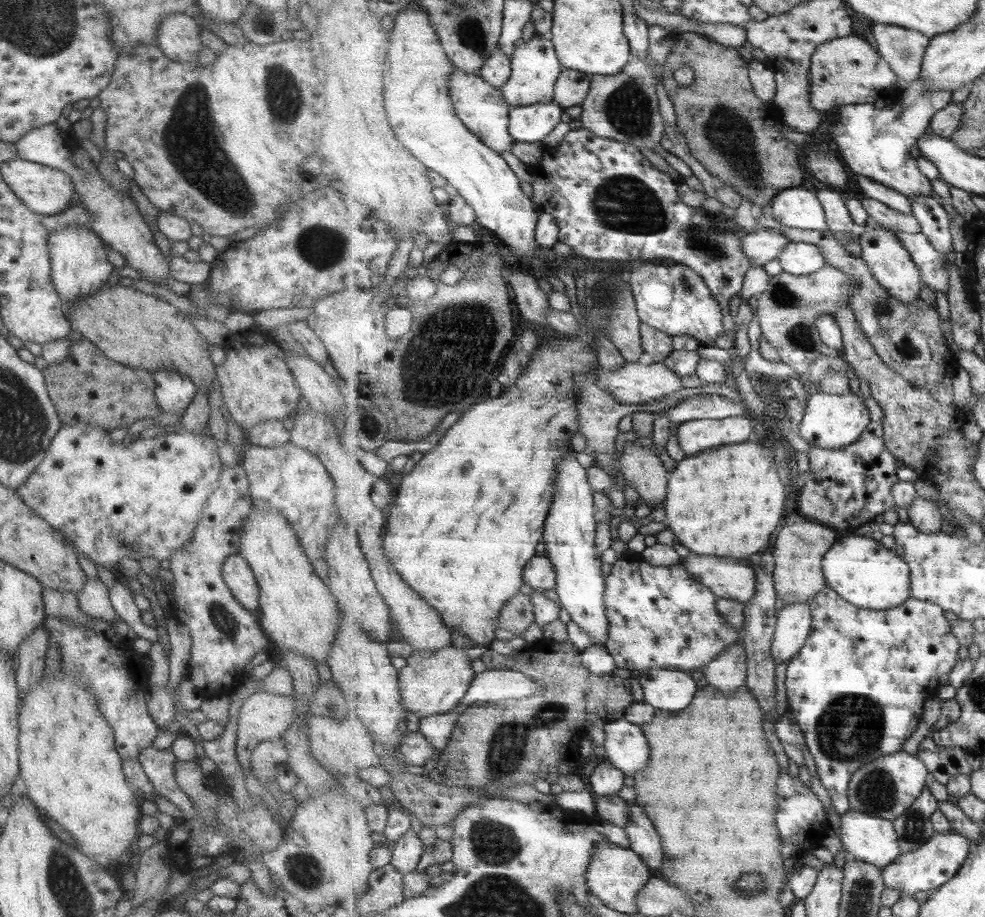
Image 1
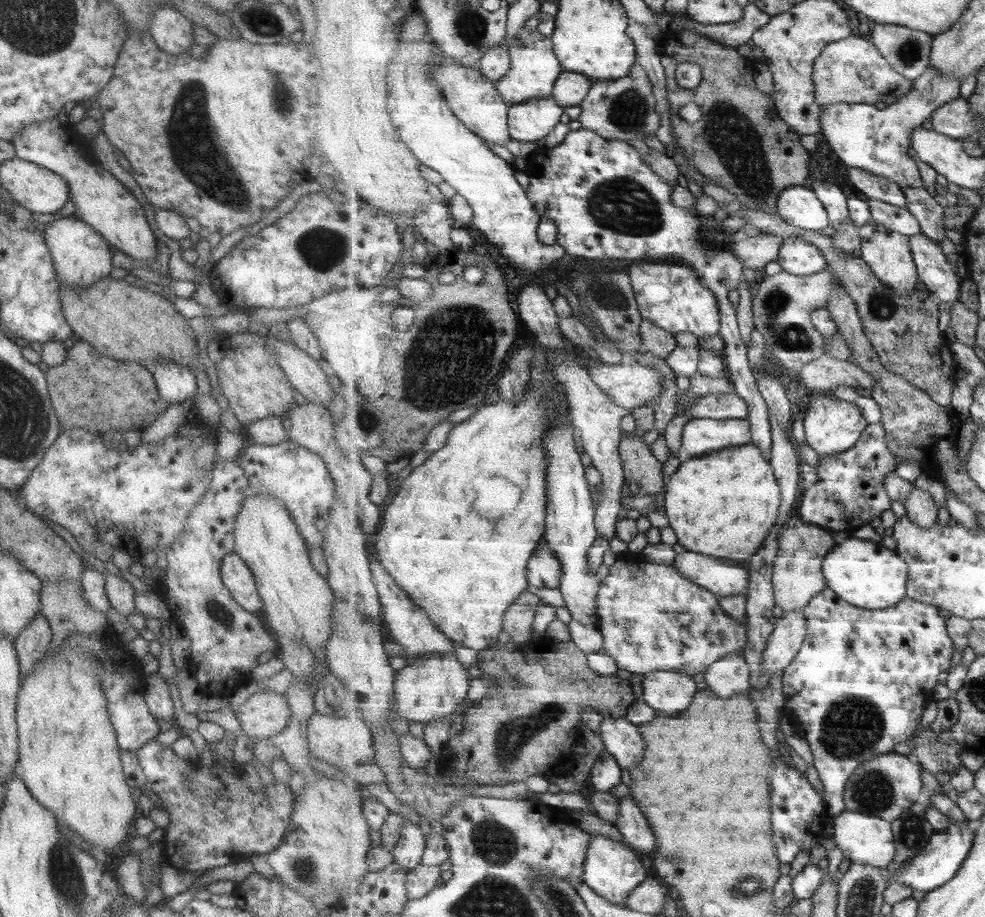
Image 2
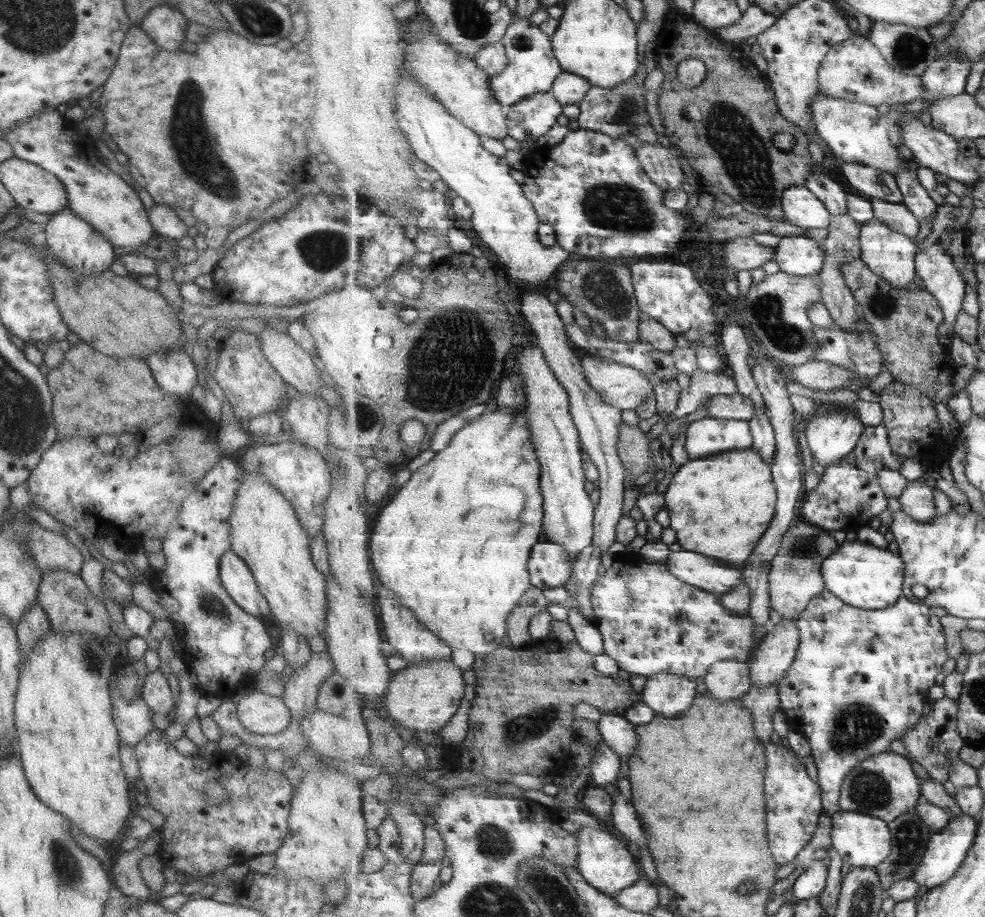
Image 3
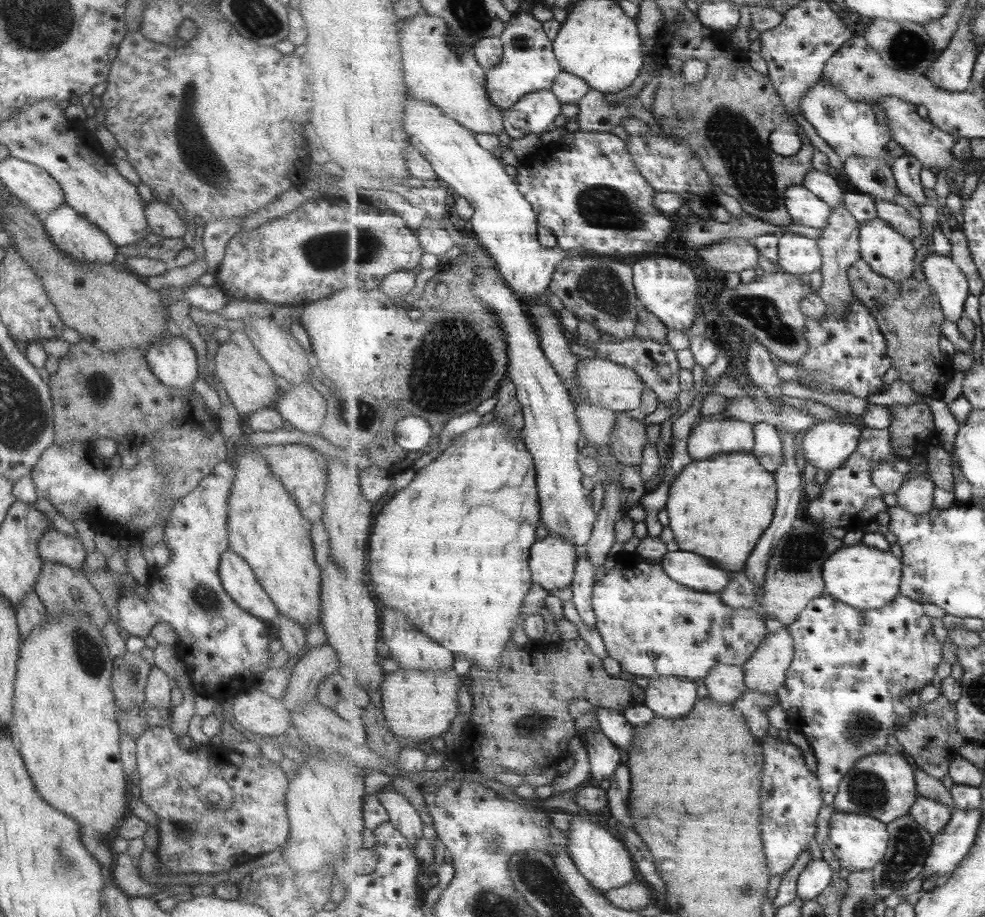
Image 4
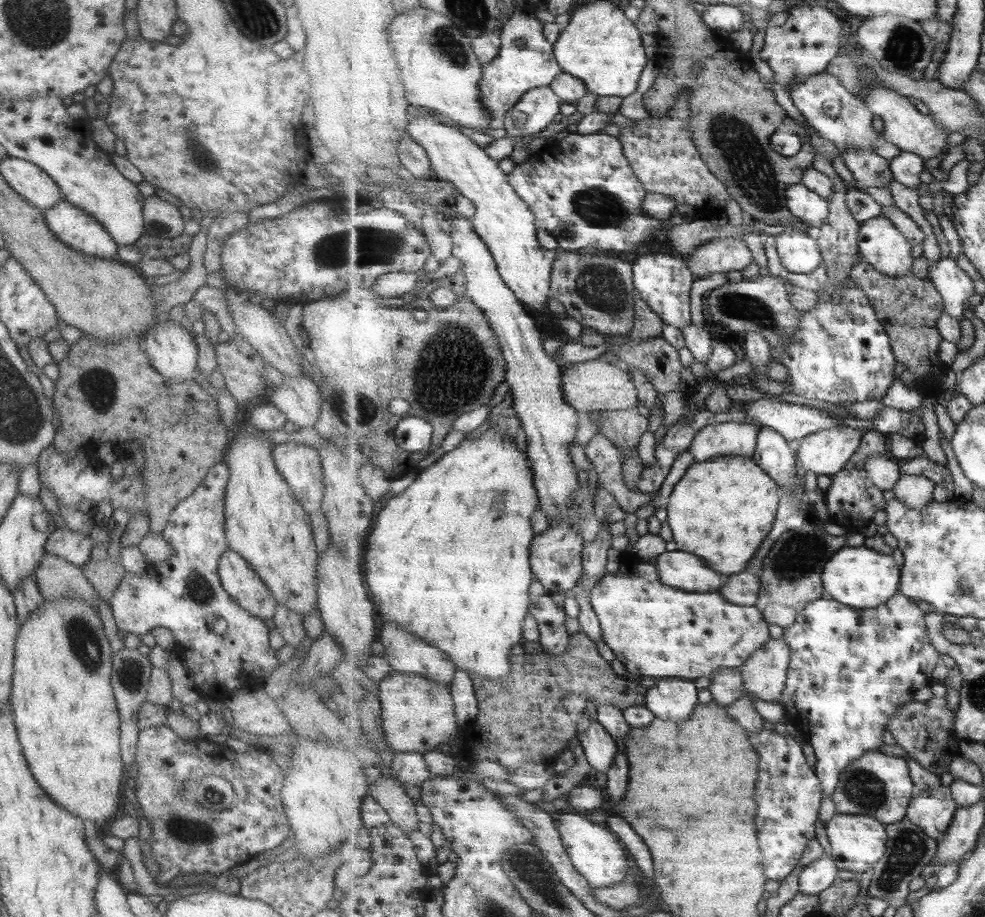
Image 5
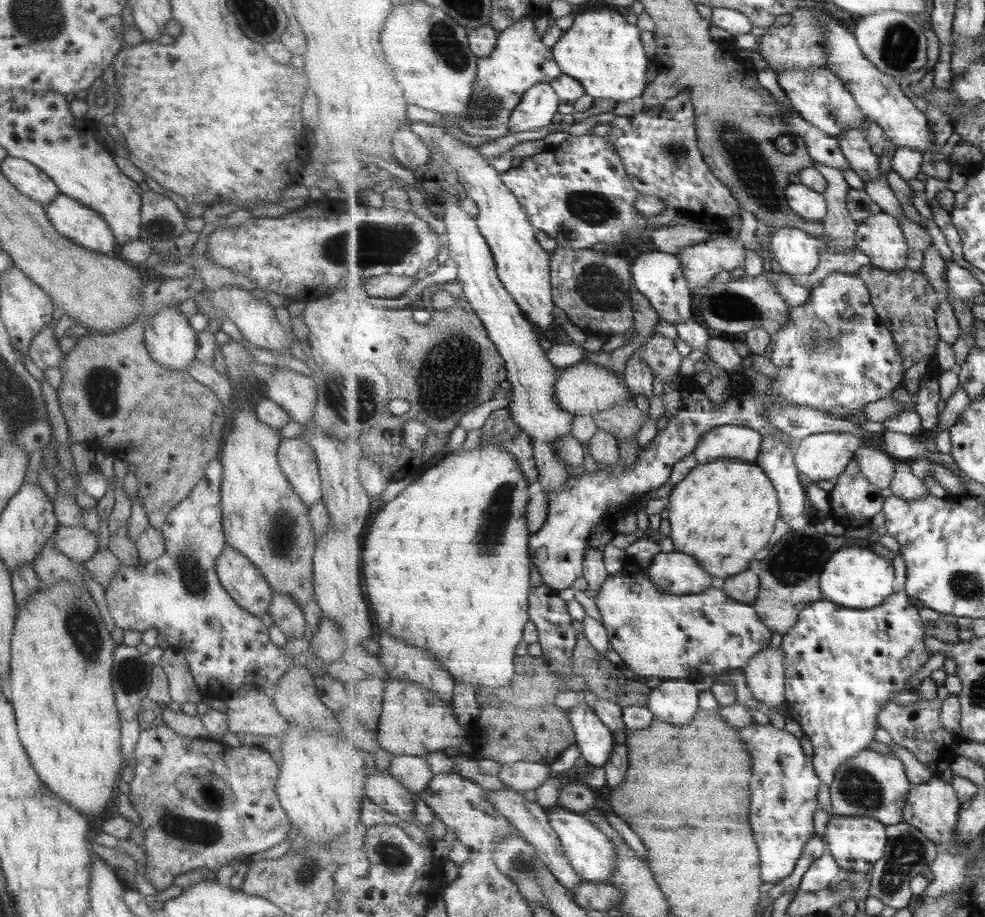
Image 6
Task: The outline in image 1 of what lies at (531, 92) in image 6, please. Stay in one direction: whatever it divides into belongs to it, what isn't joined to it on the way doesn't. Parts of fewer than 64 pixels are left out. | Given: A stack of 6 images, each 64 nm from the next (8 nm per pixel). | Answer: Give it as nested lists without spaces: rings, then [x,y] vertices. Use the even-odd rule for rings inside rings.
[[[557,103],[510,108],[510,133],[516,142],[543,142],[561,122],[564,109]]]

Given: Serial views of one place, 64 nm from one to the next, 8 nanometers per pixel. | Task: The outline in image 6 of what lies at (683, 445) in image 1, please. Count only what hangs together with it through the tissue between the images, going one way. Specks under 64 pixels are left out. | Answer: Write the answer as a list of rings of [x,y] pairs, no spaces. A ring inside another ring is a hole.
[[[725,425],[710,430],[694,450],[699,465],[719,459],[739,459],[757,464],[763,435],[748,426]]]

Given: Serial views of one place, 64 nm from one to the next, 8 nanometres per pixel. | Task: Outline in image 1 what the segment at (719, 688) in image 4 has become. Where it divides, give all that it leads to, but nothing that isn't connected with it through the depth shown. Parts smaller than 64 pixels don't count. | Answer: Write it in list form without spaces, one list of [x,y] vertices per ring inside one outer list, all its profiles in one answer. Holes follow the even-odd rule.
[[[732,644],[725,648],[705,670],[704,682],[720,688],[724,693],[735,692],[746,685],[748,662],[744,644]]]

